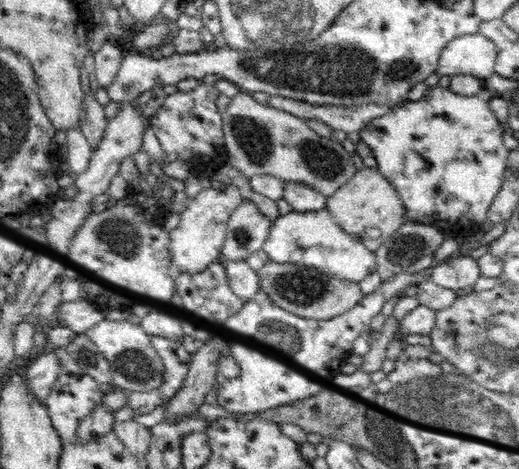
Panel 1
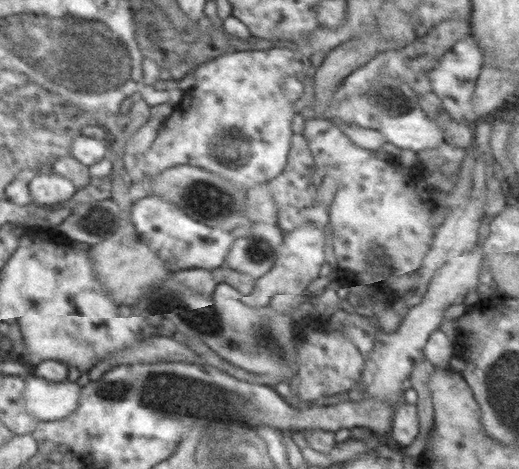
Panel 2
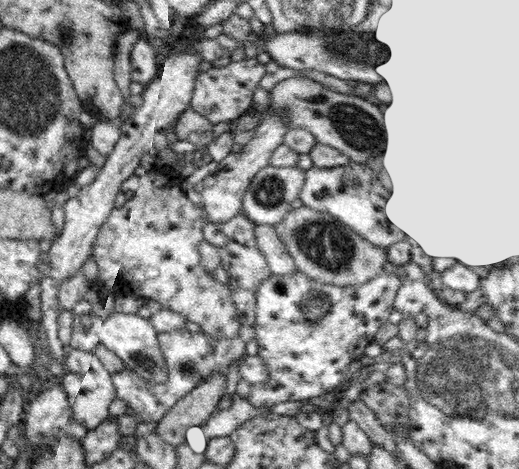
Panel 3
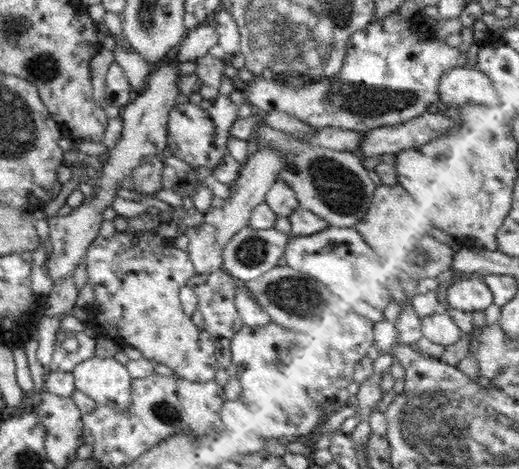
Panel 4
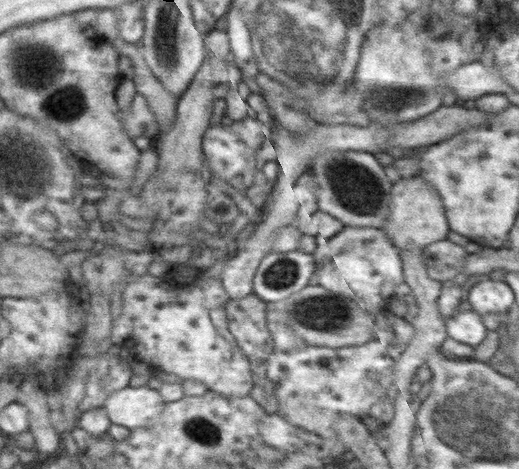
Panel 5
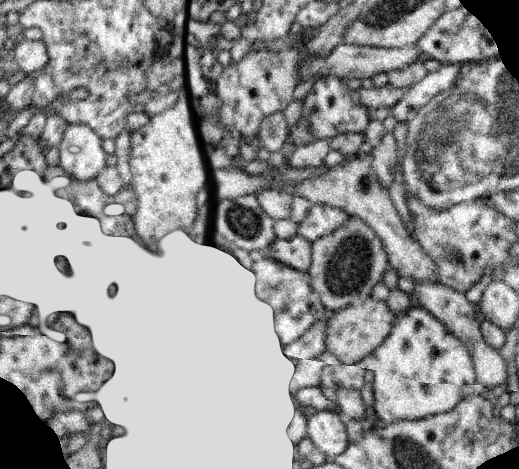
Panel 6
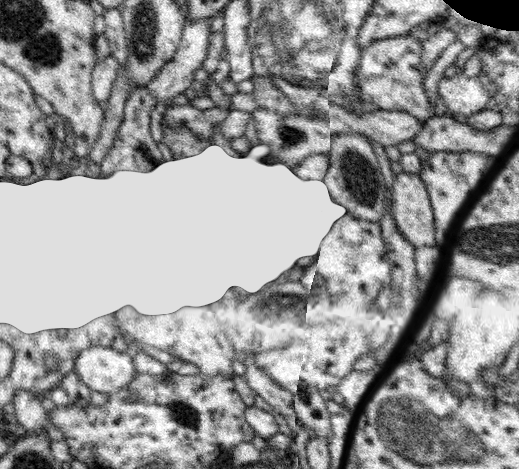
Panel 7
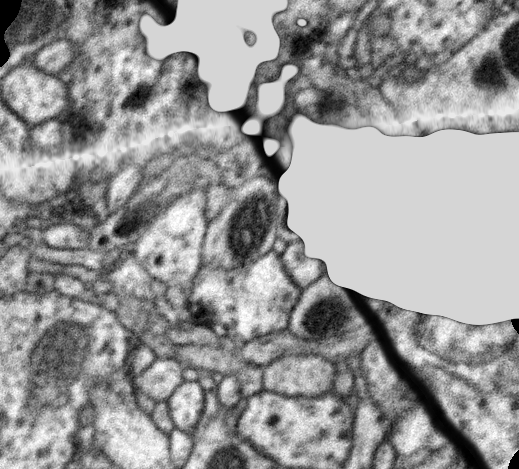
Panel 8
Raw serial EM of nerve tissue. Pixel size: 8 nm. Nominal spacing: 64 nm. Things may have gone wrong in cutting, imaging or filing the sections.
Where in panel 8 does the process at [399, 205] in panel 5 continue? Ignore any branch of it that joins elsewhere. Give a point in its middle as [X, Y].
[309, 376]

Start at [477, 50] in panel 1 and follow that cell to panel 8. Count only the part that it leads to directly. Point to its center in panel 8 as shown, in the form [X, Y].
[413, 426]

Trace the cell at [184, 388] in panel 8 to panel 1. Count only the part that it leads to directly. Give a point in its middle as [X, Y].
[463, 272]

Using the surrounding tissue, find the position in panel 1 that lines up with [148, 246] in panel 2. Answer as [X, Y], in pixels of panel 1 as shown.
[352, 231]

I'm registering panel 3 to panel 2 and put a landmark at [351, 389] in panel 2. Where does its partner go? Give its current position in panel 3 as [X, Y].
[204, 74]

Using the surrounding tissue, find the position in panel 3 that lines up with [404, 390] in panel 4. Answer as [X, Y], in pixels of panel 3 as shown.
[424, 342]

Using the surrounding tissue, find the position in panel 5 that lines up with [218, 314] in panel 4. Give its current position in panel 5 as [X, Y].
[250, 336]

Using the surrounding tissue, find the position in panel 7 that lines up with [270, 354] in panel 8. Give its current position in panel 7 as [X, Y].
[401, 238]

